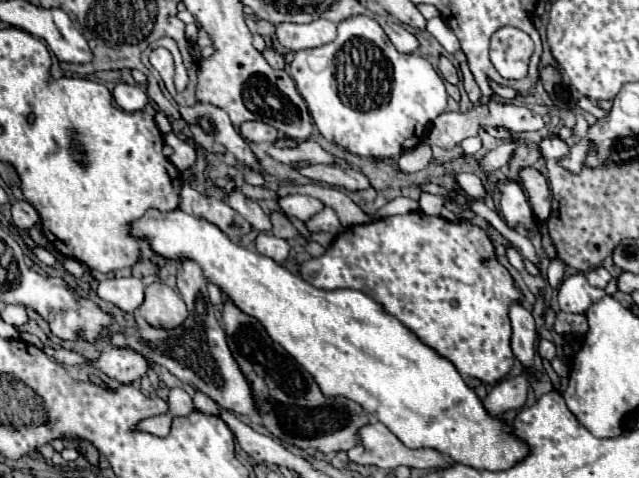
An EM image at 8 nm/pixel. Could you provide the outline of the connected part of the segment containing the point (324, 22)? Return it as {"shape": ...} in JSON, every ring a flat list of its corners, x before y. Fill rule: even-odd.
{"shape":[[316,19,306,25,298,23,280,23,276,27,276,35,280,45,284,45,290,51,320,47,324,43,330,43,336,37,336,23,328,19]]}

